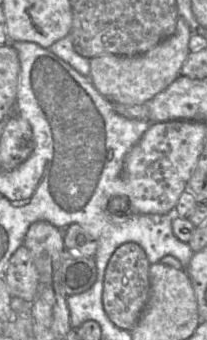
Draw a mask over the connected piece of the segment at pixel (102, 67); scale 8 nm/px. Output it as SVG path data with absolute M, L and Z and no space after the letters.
M180 16L177 18L175 32L167 39L135 57L101 55L90 59L89 79L95 89L112 103L123 105L143 105L164 91L180 75L189 55L191 30Z

